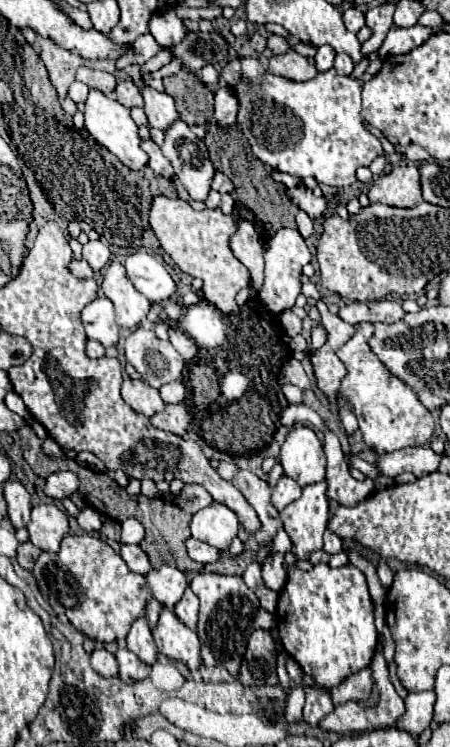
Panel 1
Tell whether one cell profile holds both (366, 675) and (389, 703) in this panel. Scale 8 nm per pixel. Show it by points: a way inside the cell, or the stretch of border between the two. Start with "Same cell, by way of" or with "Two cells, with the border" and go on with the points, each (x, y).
Two cells, with the border (370, 667), (375, 682), (375, 687)

